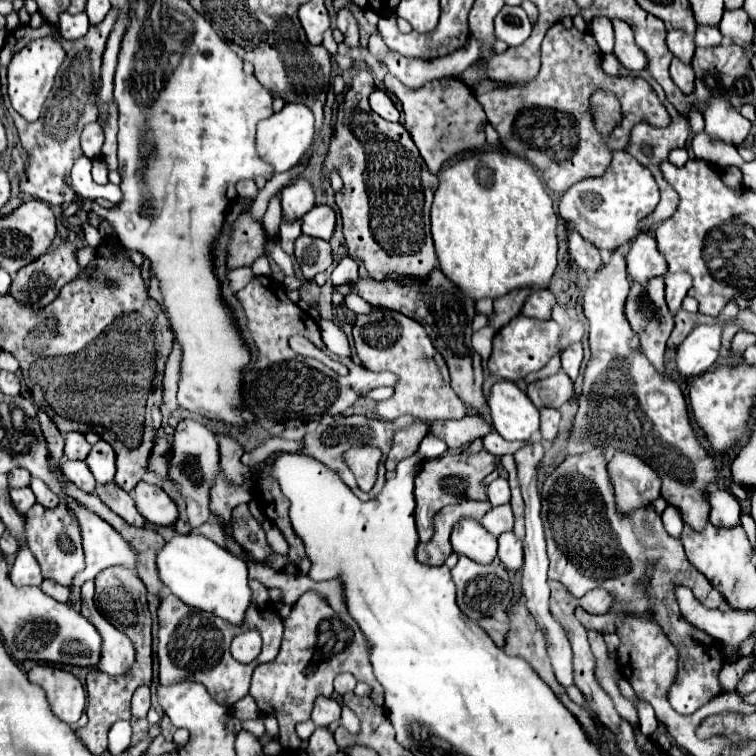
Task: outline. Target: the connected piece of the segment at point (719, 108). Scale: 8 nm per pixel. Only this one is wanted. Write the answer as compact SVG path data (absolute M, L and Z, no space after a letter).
M721 98L709 102L707 110L703 110L703 120L705 132L711 136L711 140L721 140L731 146L739 146L751 130L751 122Z

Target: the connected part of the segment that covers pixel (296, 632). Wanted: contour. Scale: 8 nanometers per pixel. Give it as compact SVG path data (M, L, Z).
M303 594L291 608L289 618L283 622L285 634L281 652L269 664L257 666L251 678L249 694L259 706L259 714L271 714L279 722L279 742L283 748L297 750L301 740L295 734L295 724L309 720L317 696L333 694L333 678L341 672L351 672L359 682L371 686L371 700L383 706L383 688L375 680L369 664L369 644L351 616L337 614L327 602L315 594Z

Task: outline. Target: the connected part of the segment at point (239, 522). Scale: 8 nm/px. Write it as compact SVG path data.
M239 504L233 510L233 518L231 518L231 532L235 542L251 552L255 556L255 560L265 560L271 554L271 548L267 544L265 532L261 528L261 524L253 518L253 514L249 512L247 504Z

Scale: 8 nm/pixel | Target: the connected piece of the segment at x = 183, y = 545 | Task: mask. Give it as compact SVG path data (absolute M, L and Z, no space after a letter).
M177 534L157 554L157 570L161 582L187 606L211 612L233 626L241 626L245 622L245 612L251 604L247 562L217 546L213 540L199 534Z

